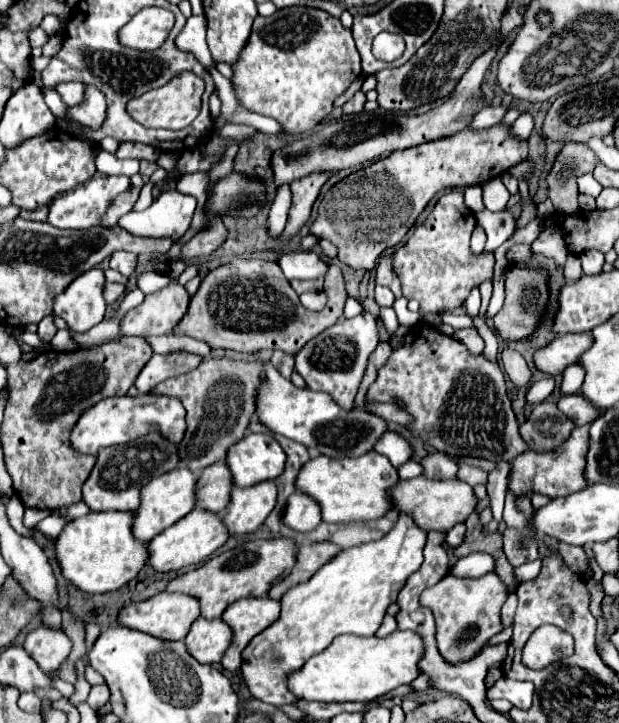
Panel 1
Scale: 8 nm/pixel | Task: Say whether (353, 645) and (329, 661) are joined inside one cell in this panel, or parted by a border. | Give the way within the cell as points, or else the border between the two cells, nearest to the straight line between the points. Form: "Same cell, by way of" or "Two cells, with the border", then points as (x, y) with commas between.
Same cell, by way of (346, 661)

